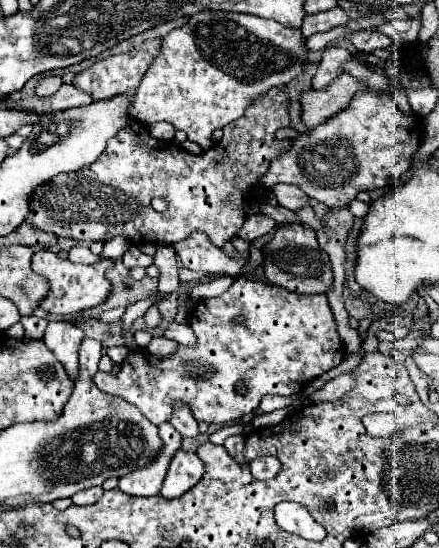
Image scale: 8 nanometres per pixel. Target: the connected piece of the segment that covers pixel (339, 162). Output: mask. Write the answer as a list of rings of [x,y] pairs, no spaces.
[[[370,90],[356,94],[342,114],[304,132],[294,140],[290,152],[274,158],[262,182],[266,188],[282,182],[294,184],[328,208],[348,208],[358,192],[390,186],[410,170],[412,156],[422,142],[422,134],[414,134],[414,130],[414,120],[404,118],[388,94]]]

